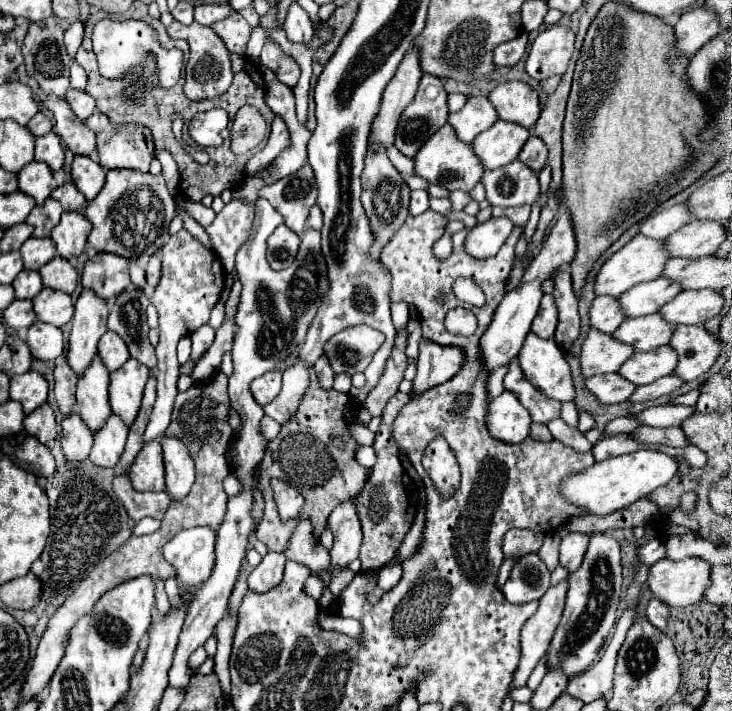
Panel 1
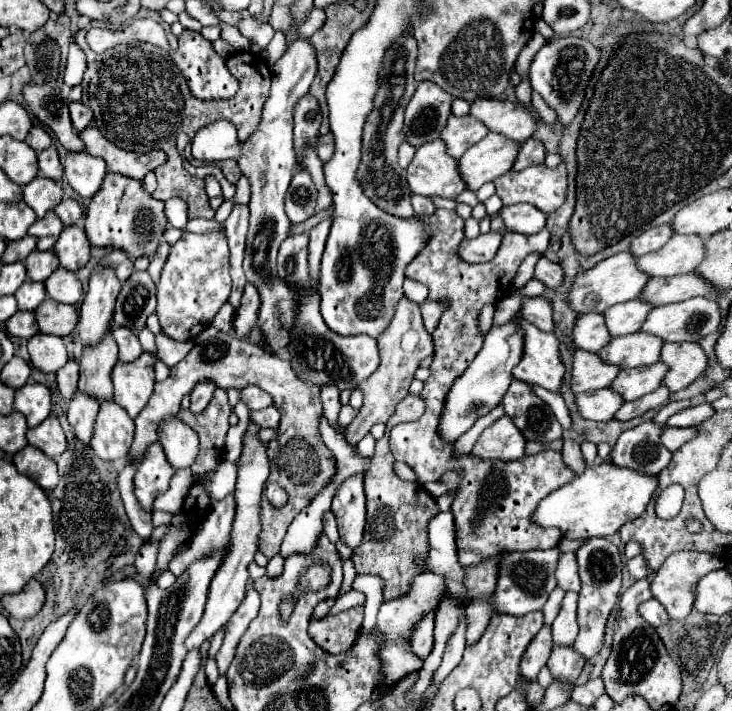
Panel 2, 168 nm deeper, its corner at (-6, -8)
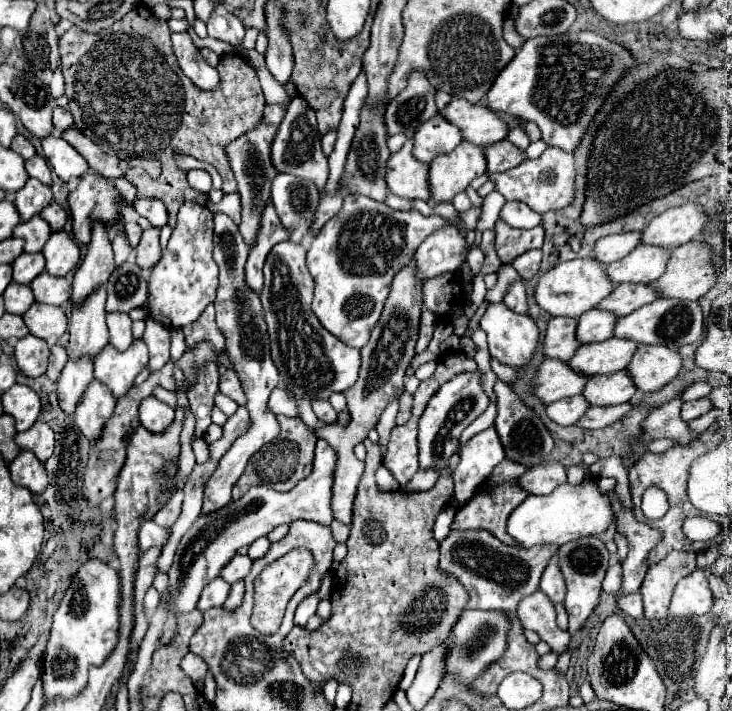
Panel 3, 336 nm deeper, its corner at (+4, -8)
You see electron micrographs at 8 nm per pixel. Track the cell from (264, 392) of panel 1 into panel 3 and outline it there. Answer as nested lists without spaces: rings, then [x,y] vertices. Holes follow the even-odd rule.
[[[227,369],[227,371],[221,375],[221,381],[219,381],[219,391],[221,391],[223,395],[231,397],[237,405],[245,407],[247,397],[245,397],[245,391],[243,391],[241,381],[239,381],[239,377],[237,377],[237,373],[235,373],[235,371],[229,371],[229,369]]]

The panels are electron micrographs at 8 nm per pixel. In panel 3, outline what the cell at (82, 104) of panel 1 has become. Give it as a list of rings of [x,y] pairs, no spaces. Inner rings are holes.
[[[55,107],[55,111],[53,111],[53,125],[55,125],[59,131],[69,129],[69,127],[73,125],[71,113],[69,113],[67,109],[63,109],[63,107]]]

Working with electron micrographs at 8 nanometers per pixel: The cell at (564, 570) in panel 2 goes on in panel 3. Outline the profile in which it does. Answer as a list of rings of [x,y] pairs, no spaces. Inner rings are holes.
[[[549,563],[543,577],[541,577],[541,585],[539,589],[553,601],[553,603],[561,603],[565,599],[567,593],[567,585],[563,579],[563,573],[559,569],[557,563]]]

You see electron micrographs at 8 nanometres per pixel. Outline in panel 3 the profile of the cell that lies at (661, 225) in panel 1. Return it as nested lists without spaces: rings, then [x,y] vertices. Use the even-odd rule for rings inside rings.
[[[629,231],[621,235],[609,235],[597,241],[593,249],[593,257],[605,265],[627,257],[635,247],[641,245],[641,231]]]

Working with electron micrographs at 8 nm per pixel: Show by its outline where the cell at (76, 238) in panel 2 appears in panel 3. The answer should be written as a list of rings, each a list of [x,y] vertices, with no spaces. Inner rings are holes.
[[[65,231],[51,233],[41,253],[47,259],[47,273],[51,275],[67,275],[77,267],[81,259],[77,243]]]

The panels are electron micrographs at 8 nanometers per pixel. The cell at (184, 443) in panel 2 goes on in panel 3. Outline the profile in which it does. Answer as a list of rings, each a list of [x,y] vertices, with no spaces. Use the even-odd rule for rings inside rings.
[[[149,397],[149,399],[141,401],[139,419],[141,419],[141,425],[145,429],[149,429],[151,433],[163,433],[173,423],[175,411],[169,405],[161,403],[159,399]]]

